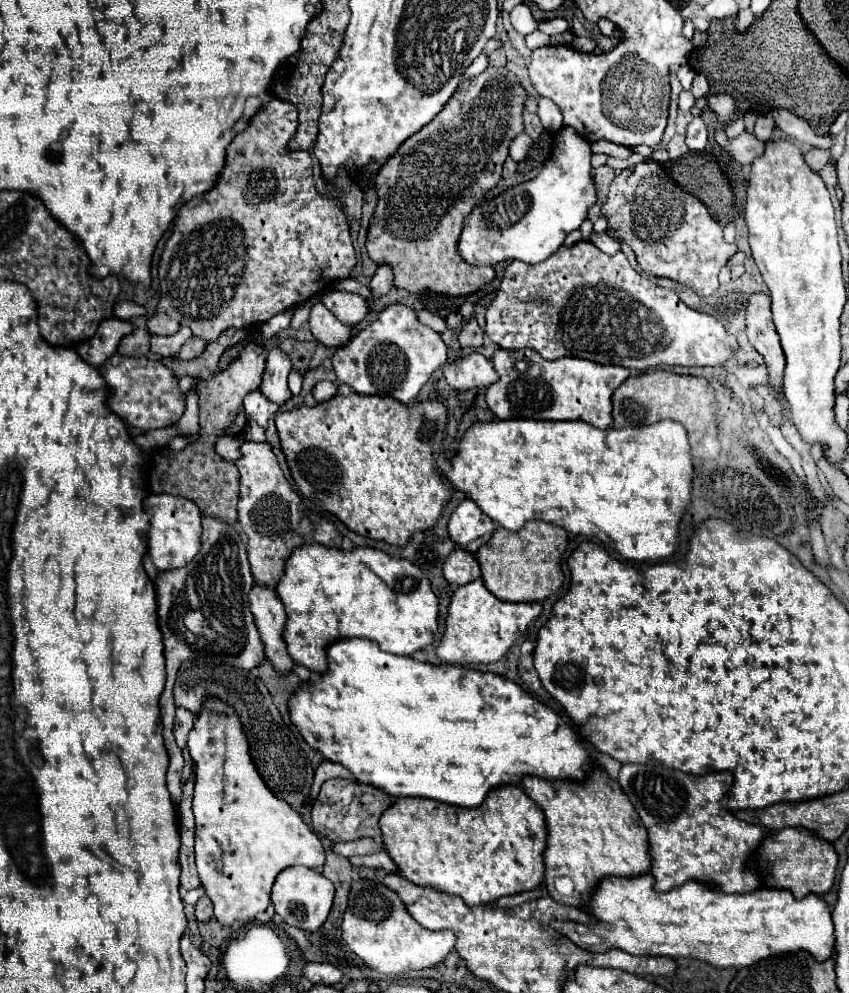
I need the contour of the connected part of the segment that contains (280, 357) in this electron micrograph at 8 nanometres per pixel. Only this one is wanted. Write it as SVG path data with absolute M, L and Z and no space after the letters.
M273 347L267 355L267 367L263 373L263 383L261 383L263 395L283 405L291 397L291 391L287 389L287 375L291 373L291 369L293 365L291 365L289 355L283 349Z

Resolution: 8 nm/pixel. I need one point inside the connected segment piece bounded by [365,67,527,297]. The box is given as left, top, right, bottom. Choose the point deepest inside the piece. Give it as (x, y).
(432, 181)

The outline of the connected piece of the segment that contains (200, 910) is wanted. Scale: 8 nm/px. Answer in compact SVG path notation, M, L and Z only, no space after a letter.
M207 895L197 901L195 911L197 911L197 921L209 921L209 919L213 919L213 905L211 905Z

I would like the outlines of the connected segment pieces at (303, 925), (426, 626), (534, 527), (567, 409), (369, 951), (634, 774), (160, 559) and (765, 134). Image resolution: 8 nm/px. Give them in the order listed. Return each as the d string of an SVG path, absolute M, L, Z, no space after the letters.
M291 867L285 869L275 885L273 885L273 895L271 901L275 905L275 913L281 915L281 919L291 925L291 927L299 927L303 931L317 931L321 929L321 925L327 921L327 915L331 911L333 905L333 893L335 887L329 879L325 879L321 873L311 871L307 867Z
M307 543L307 545L301 545L295 549L295 553L291 553L285 561L285 573L283 577L279 579L279 585L277 585L277 597L281 599L283 607L285 607L285 613L287 613L287 621L285 621L285 629L283 629L283 641L287 645L287 653L289 657L299 663L299 665L305 665L307 669L311 671L317 671L317 673L323 673L327 671L327 647L335 641L335 639L347 639L347 637L363 637L363 639L371 639L371 641L377 641L379 647L387 653L395 653L395 655L411 655L415 651L421 651L425 645L429 645L437 633L437 615L439 615L439 599L435 597L435 593L431 591L431 585L427 581L427 577L421 573L419 567L415 567L411 561L407 559L395 559L391 555L387 555L385 551L381 549L373 549L373 547L353 547L351 551L345 551L345 549L329 549L329 547L323 547L319 543Z
M527 521L519 531L497 527L491 539L475 553L485 587L503 601L543 601L563 583L561 555L567 547L567 531L543 521Z
M499 349L493 355L493 367L499 373L499 381L487 389L487 405L497 419L545 419L545 421L585 421L597 429L607 429L613 423L611 395L629 377L629 371L617 365L599 365L587 359L555 359L547 361L533 349L505 351Z
M377 879L353 881L349 893L349 905L341 923L343 939L349 949L359 955L371 969L385 975L399 975L415 969L425 969L441 963L455 945L455 933L451 929L431 931L419 925L395 893L391 893Z
M627 763L621 767L617 781L621 789L627 793L635 811L639 813L643 825L647 827L649 855L651 855L649 873L655 877L653 885L655 891L667 891L677 885L683 885L685 881L703 881L723 893L751 893L763 887L761 875L747 867L747 859L749 851L759 847L759 839L767 835L767 829L759 829L759 825L739 821L737 817L731 815L729 809L719 805L723 793L731 789L733 777L729 773L695 777L677 769L669 769L661 763L649 763L649 765Z
M149 495L143 503L151 529L149 529L149 555L159 571L185 567L201 549L201 511L193 501L175 495Z
M759 115L759 117L757 117L757 123L755 123L755 131L753 131L753 135L755 135L759 141L767 143L767 141L771 139L771 131L773 131L773 127L775 127L775 121L773 121L771 115Z

